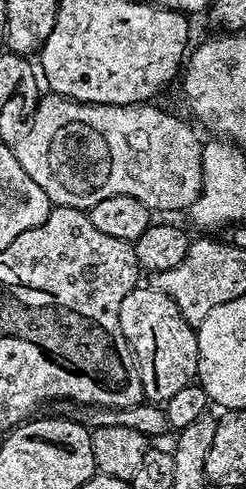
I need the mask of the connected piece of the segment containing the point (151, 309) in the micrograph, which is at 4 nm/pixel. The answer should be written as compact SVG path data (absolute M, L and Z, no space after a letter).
M132 289L119 307L119 327L137 360L146 402L164 403L181 388L194 384L199 359L197 330L183 319L179 307L163 291Z

